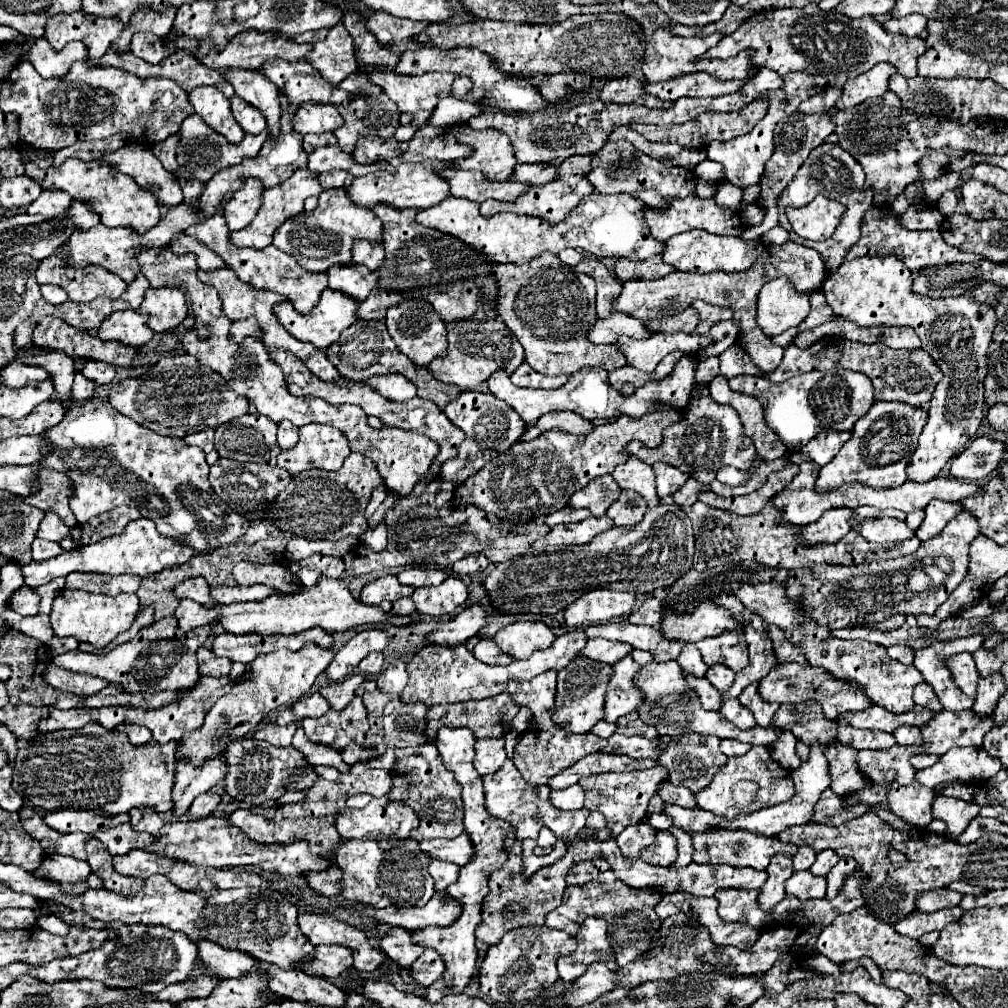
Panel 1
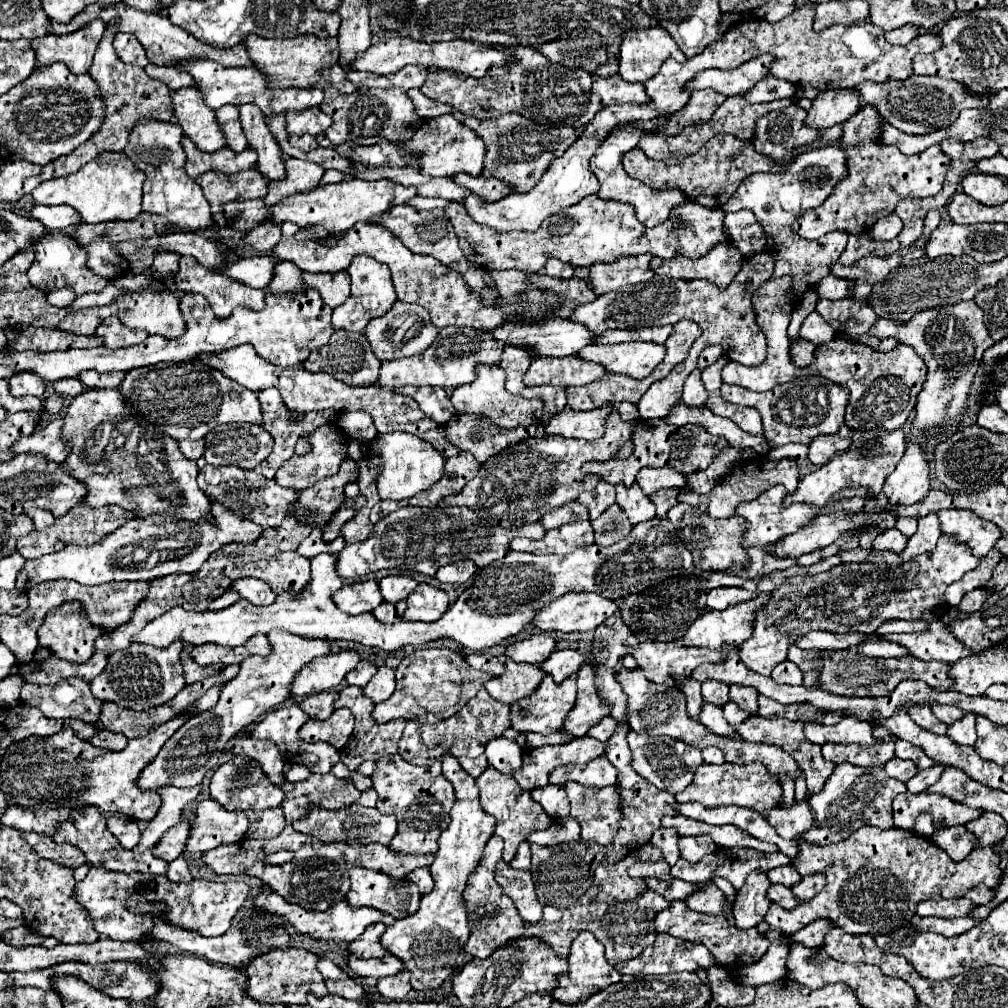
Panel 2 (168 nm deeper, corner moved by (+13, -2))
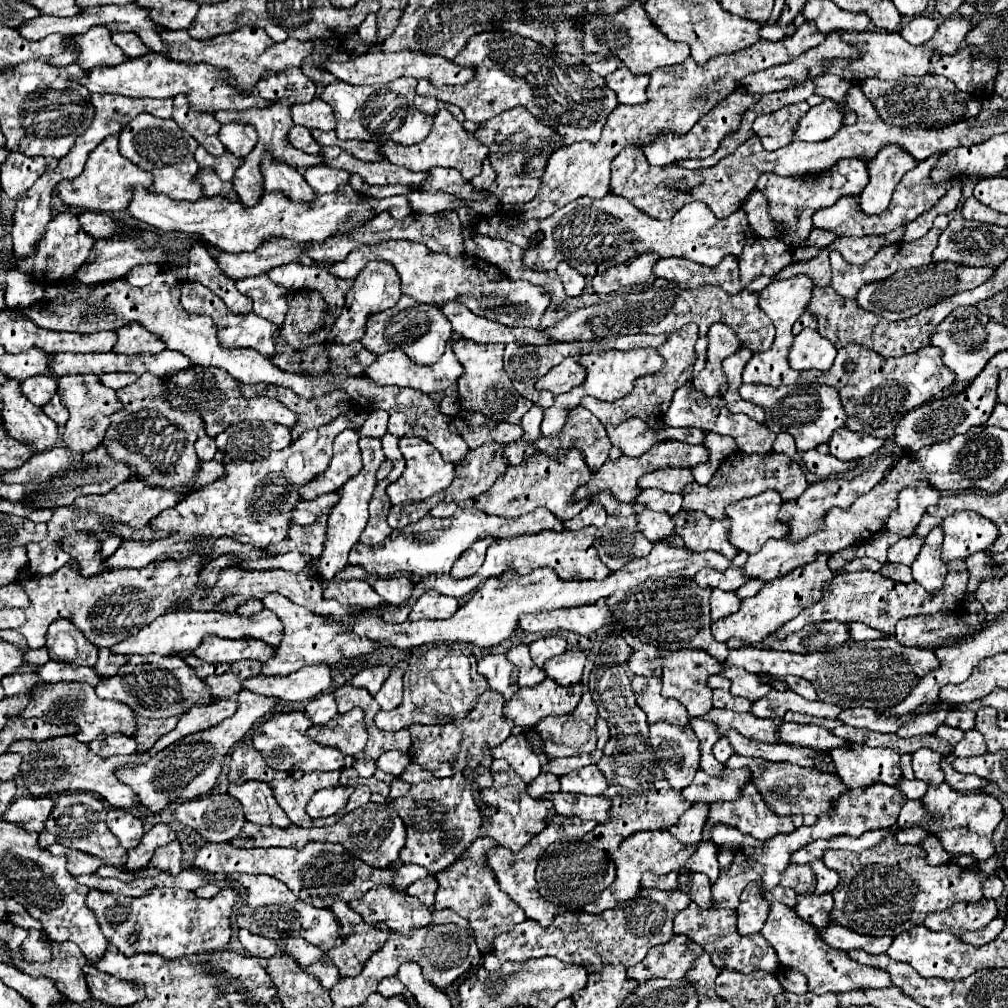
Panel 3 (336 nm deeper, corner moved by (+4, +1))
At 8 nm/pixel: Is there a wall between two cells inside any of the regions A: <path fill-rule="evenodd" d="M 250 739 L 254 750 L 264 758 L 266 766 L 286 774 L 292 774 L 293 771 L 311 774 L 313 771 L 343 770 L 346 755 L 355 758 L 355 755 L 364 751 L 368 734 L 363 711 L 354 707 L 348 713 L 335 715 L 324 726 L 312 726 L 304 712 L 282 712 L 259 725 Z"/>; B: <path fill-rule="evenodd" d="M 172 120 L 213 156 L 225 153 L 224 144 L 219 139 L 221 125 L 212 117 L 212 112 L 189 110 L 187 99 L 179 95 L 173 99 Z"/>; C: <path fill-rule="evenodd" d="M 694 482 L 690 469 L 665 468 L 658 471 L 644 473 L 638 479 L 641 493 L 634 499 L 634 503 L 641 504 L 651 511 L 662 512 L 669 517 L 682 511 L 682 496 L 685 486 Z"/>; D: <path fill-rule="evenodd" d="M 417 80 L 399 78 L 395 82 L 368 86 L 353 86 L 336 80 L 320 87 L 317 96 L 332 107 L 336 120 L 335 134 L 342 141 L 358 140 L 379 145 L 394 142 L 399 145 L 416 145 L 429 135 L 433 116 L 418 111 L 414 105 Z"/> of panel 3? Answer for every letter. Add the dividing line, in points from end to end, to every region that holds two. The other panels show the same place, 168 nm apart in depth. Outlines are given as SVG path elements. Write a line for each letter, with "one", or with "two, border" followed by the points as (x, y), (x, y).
A: two, border (312, 726), (305, 733), (312, 740), (321, 745), (335, 747), (344, 756)
B: one
C: two, border (642, 490), (654, 487), (666, 492), (679, 493)
D: one

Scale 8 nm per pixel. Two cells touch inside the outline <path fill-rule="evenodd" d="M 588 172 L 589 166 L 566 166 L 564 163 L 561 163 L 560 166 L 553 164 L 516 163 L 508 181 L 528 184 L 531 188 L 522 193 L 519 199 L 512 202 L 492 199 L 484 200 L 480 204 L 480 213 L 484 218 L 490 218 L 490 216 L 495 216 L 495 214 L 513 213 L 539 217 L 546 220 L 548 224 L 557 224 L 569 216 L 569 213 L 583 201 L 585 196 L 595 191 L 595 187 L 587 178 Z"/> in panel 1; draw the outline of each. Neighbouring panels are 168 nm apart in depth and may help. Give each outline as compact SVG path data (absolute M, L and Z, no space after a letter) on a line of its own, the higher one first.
M516 163L513 173L508 181L528 184L531 187L538 187L549 183L560 171L560 166L553 164L525 164Z
M561 163L560 171L557 171L556 176L549 183L529 188L525 193L522 193L522 196L519 196L519 199L512 202L492 199L484 200L480 204L480 213L484 218L490 218L490 216L495 216L495 214L513 213L539 217L546 220L548 224L557 224L569 216L569 213L583 201L585 196L595 191L595 187L587 178L588 172L589 166L566 166Z

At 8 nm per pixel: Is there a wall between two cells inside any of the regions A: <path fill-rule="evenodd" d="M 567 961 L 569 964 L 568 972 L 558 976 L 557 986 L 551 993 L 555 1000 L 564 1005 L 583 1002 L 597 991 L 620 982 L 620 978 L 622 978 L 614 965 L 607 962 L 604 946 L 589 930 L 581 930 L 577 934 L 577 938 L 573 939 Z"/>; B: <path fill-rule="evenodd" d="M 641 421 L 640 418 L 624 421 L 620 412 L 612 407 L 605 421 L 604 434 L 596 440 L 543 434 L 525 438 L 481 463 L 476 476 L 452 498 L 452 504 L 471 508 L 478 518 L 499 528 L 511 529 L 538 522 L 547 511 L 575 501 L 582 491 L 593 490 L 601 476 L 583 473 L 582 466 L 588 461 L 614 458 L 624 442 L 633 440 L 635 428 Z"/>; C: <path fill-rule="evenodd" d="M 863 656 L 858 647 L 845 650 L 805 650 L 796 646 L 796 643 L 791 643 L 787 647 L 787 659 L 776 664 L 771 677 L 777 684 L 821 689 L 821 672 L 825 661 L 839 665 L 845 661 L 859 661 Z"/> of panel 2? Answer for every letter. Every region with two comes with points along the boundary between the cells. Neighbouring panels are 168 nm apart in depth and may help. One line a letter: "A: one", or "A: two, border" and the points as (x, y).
A: one
B: one
C: two, border (787, 659), (800, 670), (803, 684)

